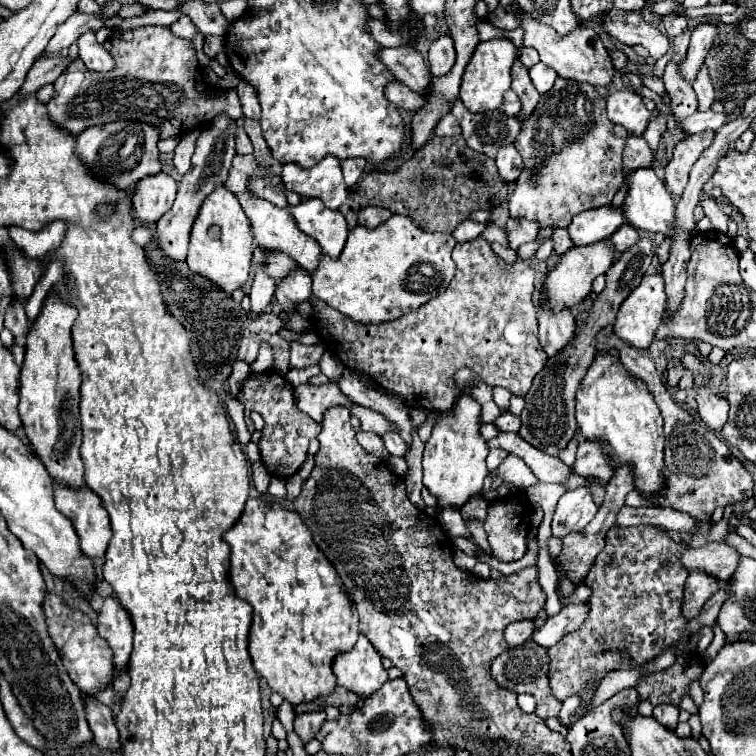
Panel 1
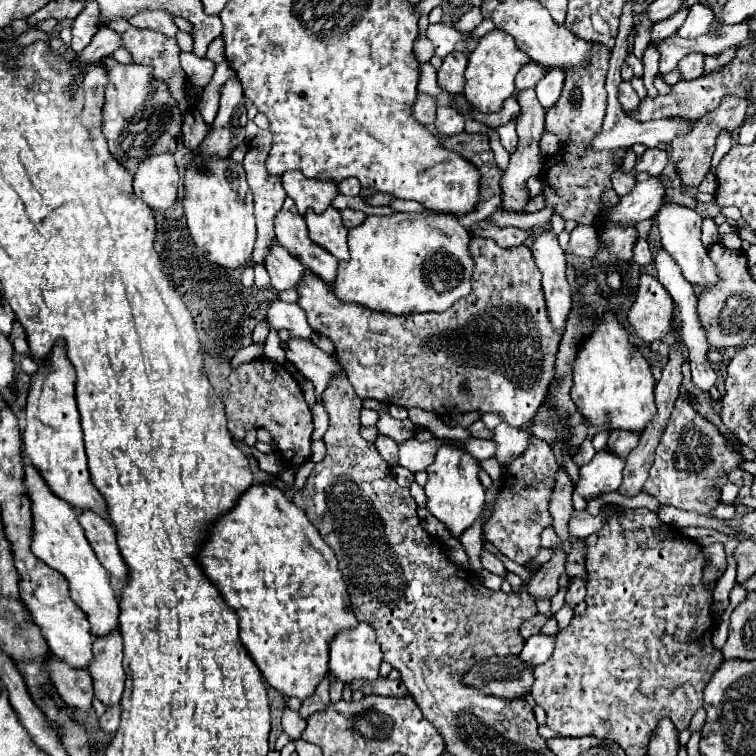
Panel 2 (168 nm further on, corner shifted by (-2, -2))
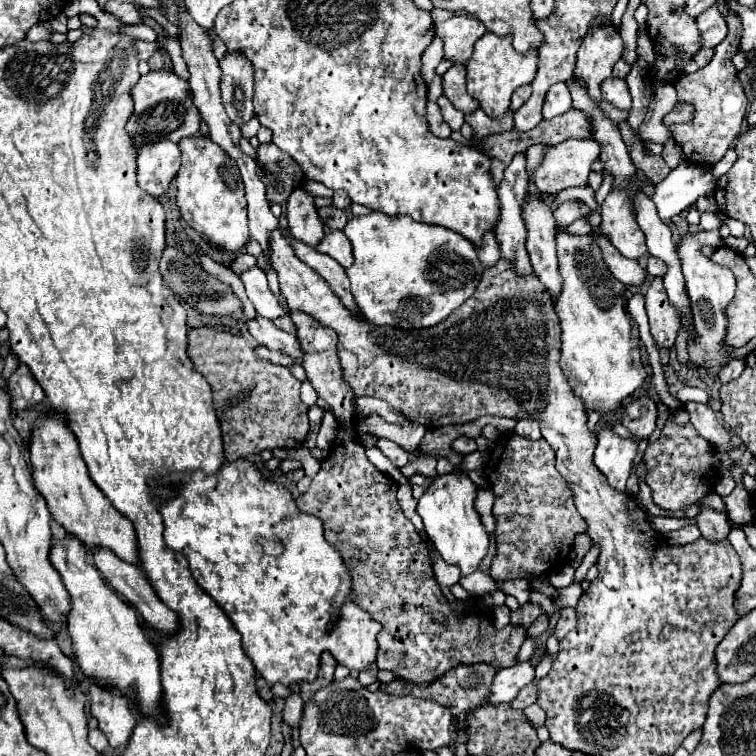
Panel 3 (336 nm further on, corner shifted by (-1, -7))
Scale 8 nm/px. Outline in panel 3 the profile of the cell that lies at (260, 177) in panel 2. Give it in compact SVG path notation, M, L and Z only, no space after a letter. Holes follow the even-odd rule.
M273 143L261 145L257 149L257 155L259 155L259 159L257 159L259 171L269 181L269 183L265 183L267 199L271 203L285 203L287 197L299 187L299 183L303 179L301 167Z

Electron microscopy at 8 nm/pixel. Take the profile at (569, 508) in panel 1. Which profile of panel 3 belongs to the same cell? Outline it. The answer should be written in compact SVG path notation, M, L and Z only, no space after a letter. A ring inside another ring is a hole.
M603 423L599 433L597 433L597 449L595 449L595 467L609 479L611 487L615 487L617 491L626 492L627 477L629 477L629 471L631 471L631 463L633 463L633 457L637 455L637 443L633 439L623 439L619 435L613 433L613 427L611 423Z

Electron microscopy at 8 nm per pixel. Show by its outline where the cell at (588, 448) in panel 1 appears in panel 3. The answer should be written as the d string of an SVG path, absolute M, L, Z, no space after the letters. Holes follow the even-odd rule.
M649 397L633 399L623 413L621 423L635 435L637 439L649 437L655 431L655 419L657 419L657 403Z

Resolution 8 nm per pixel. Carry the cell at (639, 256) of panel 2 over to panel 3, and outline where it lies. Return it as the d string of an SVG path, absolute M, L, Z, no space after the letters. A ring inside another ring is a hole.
M649 257L647 273L653 275L653 277L663 277L667 273L667 265L661 259L657 259L657 257Z

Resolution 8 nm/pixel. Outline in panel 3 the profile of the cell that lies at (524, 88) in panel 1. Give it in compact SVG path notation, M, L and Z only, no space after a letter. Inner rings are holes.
M519 153L515 155L515 159L511 161L511 165L505 169L505 177L499 185L499 201L501 201L501 217L499 217L499 223L497 223L497 229L495 229L495 239L499 243L499 251L501 251L501 257L507 259L513 267L515 267L515 273L519 273L521 277L523 275L529 275L533 273L531 269L531 261L529 261L529 255L525 251L525 227L523 227L523 219L521 219L521 209L523 209L523 199L527 195L527 167L525 167L525 155Z

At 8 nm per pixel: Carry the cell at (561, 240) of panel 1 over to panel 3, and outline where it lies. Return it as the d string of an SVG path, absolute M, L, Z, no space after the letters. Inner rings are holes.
M595 235L595 241L599 243L601 251L603 251L603 261L607 261L607 267L611 269L611 275L625 283L625 285L643 285L647 279L647 271L639 265L639 261L635 259L627 259L623 257L607 237L599 237Z

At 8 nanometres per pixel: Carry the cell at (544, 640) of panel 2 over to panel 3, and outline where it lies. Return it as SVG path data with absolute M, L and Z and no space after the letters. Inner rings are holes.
M529 661L517 663L505 669L499 669L493 685L491 685L491 695L489 695L489 705L501 705L501 703L511 703L517 693L533 681L535 669Z

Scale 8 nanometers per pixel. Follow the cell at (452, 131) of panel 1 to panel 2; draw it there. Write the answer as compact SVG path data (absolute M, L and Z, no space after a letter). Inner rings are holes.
M438 108L434 128L442 136L454 136L464 132L464 116L452 108Z

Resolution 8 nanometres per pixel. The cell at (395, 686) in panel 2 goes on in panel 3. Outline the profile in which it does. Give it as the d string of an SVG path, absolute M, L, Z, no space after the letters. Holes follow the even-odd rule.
M475 663L475 665L459 665L453 667L451 671L447 671L441 679L435 679L433 683L423 683L423 685L415 685L409 683L405 679L393 679L391 683L381 685L383 691L391 693L391 695L419 695L423 699L435 699L437 703L443 703L453 715L461 715L467 709L475 709L487 703L487 695L489 695L489 687L491 681L495 677L497 669L493 665L485 665L485 663Z

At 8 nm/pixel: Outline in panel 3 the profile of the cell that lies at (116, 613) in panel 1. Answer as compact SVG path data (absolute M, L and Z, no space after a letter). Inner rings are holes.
M89 681L89 695L91 695L91 715L99 721L99 729L109 739L111 747L127 745L131 731L135 727L135 713L129 707L129 699L99 687L97 683Z

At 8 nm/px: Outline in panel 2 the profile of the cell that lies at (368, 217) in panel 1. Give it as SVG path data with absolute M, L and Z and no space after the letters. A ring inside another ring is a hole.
M350 208L342 210L340 214L342 214L342 220L344 220L344 226L346 226L346 228L354 228L354 226L358 226L358 224L362 224L362 222L366 220L366 214L364 214L364 212L350 210Z

